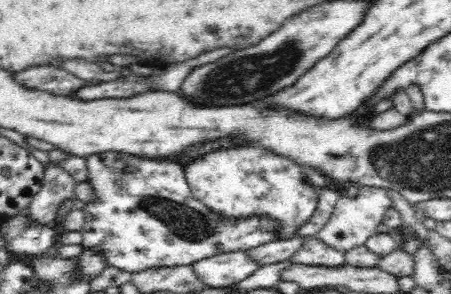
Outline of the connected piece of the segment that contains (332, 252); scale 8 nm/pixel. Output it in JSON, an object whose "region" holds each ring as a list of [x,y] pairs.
{"region":[[[316,236],[305,238],[306,244],[294,253],[290,259],[297,264],[315,265],[321,267],[347,266],[346,252],[327,246],[317,240]]]}

